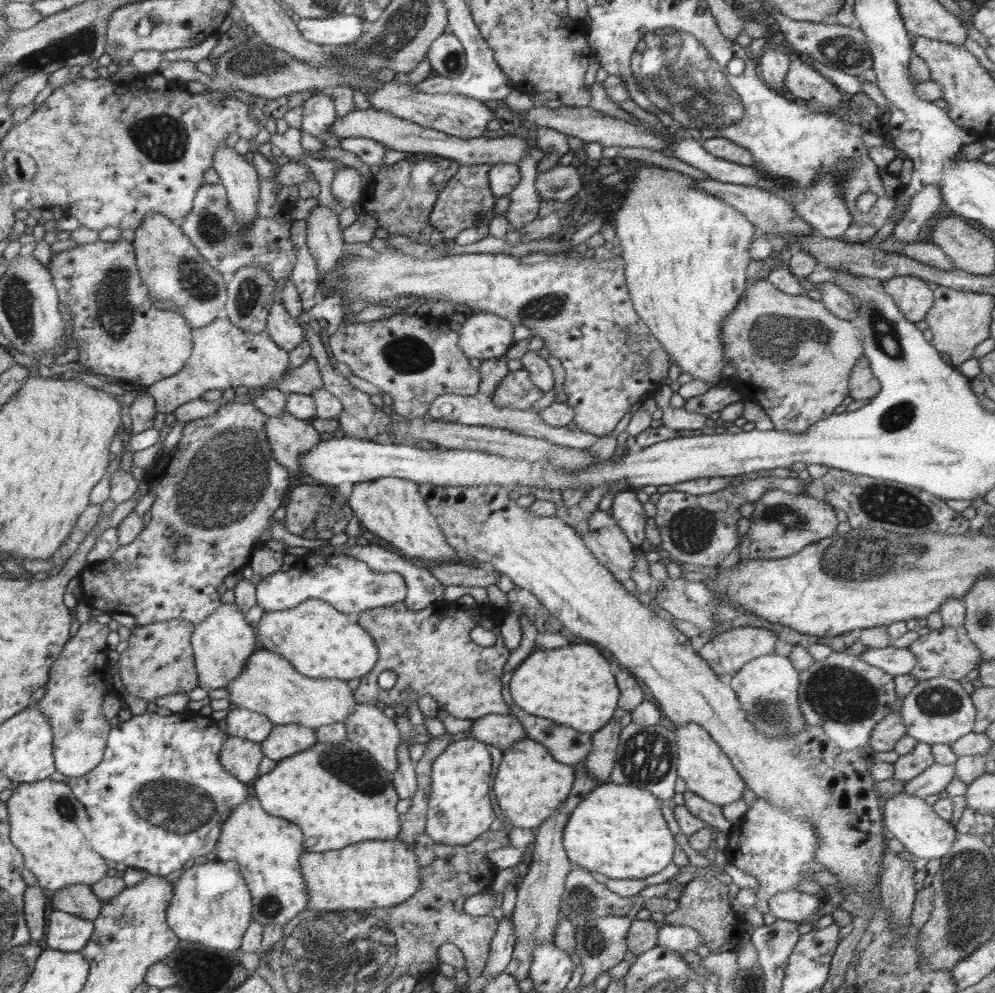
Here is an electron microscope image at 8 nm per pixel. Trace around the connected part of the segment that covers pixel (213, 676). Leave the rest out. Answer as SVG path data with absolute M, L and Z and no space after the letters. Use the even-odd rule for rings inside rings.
M221 603L206 622L194 628L192 649L199 678L198 686L207 692L227 688L242 672L242 668L246 668L246 662L258 648L257 631L246 622L245 615L235 603Z

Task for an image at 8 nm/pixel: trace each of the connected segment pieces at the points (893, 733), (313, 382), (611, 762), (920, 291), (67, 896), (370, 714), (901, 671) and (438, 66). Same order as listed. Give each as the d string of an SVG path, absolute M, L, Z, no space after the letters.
M890 713L876 723L869 738L869 746L876 752L893 750L904 735L906 727L899 713Z
M310 356L302 366L284 372L282 381L270 388L276 388L286 393L310 395L312 391L323 388L323 380L317 365L317 360Z
M610 719L591 735L592 749L584 760L584 770L598 783L609 781L616 764L619 736L623 729L619 719Z
M895 276L882 281L882 285L884 291L911 323L923 320L933 305L933 291L915 276Z
M73 884L54 891L51 896L55 910L68 912L70 915L93 921L102 908L102 901L94 895L91 886Z
M358 703L345 720L347 739L358 744L393 774L398 768L398 747L402 742L393 718L388 718L376 705Z
M894 644L888 648L856 649L857 657L867 664L880 668L889 676L897 677L909 674L916 665L916 656L908 648L895 648Z
M445 30L434 40L427 56L437 78L456 79L467 65L464 47L451 30Z

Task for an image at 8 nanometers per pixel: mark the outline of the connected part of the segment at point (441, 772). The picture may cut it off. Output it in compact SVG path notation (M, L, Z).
M470 736L452 741L431 767L431 791L425 831L442 844L464 846L488 831L496 815L490 801L492 758L489 746Z

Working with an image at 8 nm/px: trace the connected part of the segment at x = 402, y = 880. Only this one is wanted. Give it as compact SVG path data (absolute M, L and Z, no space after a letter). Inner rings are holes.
M399 838L394 840L366 840L350 844L337 851L308 852L304 851L299 860L301 873L305 880L310 904L308 909L319 911L349 911L356 909L388 908L404 904L421 887L418 861L414 851Z

